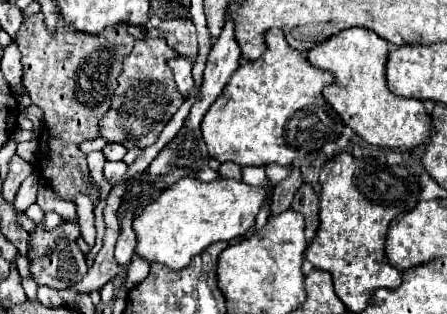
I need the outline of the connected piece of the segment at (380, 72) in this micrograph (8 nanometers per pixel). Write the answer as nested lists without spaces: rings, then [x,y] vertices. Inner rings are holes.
[[[351,28],[343,30],[319,46],[311,48],[307,54],[307,60],[323,70],[329,70],[335,76],[335,84],[325,90],[327,102],[337,110],[337,114],[343,118],[347,126],[351,126],[365,142],[375,144],[375,146],[387,146],[387,148],[415,148],[429,140],[431,136],[431,116],[425,112],[423,102],[419,100],[405,100],[395,96],[387,88],[387,56],[389,56],[389,42],[383,40],[379,34],[373,30],[363,30],[363,28]]]

